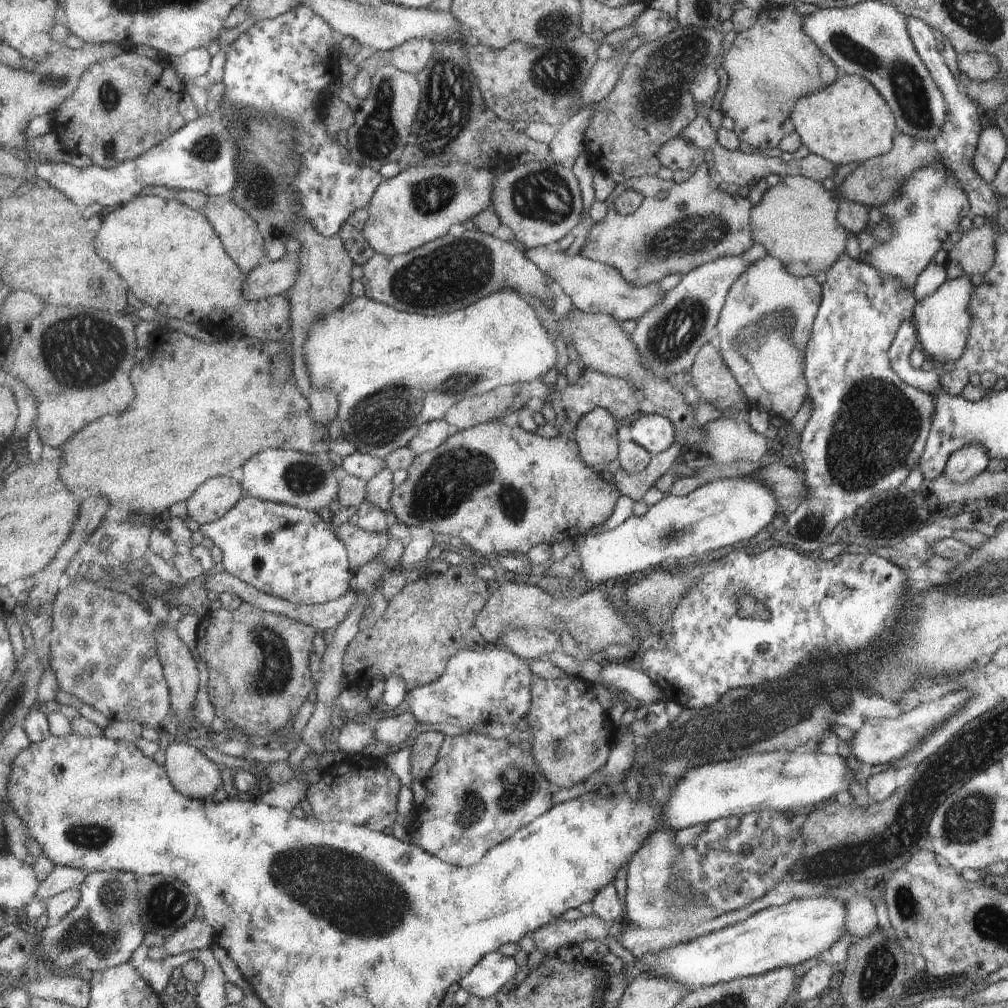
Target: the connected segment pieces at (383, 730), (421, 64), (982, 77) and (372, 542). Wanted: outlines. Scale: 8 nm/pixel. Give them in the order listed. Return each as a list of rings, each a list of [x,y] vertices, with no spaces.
[[[408,712],[403,716],[387,717],[379,713],[373,721],[375,738],[377,741],[386,743],[393,749],[404,746],[409,734],[415,730],[419,720],[413,716],[413,712]]]
[[[413,38],[391,50],[391,64],[405,72],[418,75],[433,56],[436,42],[428,38]]]
[[[987,52],[959,54],[956,56],[956,64],[961,75],[975,82],[987,82],[998,78],[997,60]]]
[[[343,524],[334,531],[344,541],[345,548],[348,548],[348,559],[353,572],[377,558],[386,545],[385,535],[367,532],[358,524]]]

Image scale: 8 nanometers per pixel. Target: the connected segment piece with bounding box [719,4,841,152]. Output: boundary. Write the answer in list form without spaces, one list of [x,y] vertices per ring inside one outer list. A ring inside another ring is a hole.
[[[768,5],[758,11],[753,26],[735,35],[722,56],[720,66],[727,74],[727,84],[720,113],[733,121],[735,136],[756,152],[777,147],[783,136],[794,131],[789,114],[796,100],[819,92],[841,74],[805,36],[801,20],[803,15],[792,5]]]

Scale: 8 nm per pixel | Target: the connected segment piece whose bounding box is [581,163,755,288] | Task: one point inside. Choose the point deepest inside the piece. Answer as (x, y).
(679, 226)

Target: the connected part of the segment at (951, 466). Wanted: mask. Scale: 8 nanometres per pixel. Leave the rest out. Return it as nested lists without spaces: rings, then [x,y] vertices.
[[[967,444],[947,458],[941,476],[953,484],[969,482],[987,468],[989,459],[981,444]]]

